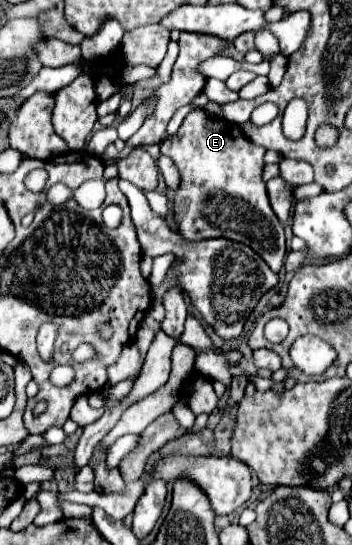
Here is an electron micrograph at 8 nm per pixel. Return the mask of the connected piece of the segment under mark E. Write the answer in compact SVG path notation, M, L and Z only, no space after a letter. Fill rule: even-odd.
M193 110L191 114L187 114L187 118L183 120L183 124L181 124L181 128L173 134L173 136L167 136L165 138L165 142L161 142L159 144L161 146L161 154L165 154L165 156L169 156L173 162L175 162L175 166L179 168L179 176L181 176L181 182L179 182L179 188L175 190L175 210L173 210L173 216L175 216L175 220L177 220L177 226L179 226L179 232L181 232L181 236L185 238L185 240L207 240L207 238L231 238L231 240L237 240L237 242L243 242L243 244L249 244L267 264L269 264L269 268L273 270L273 272L279 272L281 270L281 266L283 266L283 260L285 260L285 236L283 236L283 226L281 226L281 222L277 220L277 216L273 214L273 210L271 210L271 206L269 206L269 198L267 198L267 190L265 190L265 182L263 182L263 178L261 178L261 172L263 172L263 154L265 154L265 150L261 148L261 146L257 146L257 144L253 144L253 142L249 142L249 138L241 132L241 128L237 126L237 124L233 124L233 122L229 122L229 120L225 120L225 118L211 118L209 114L205 114L203 110Z

